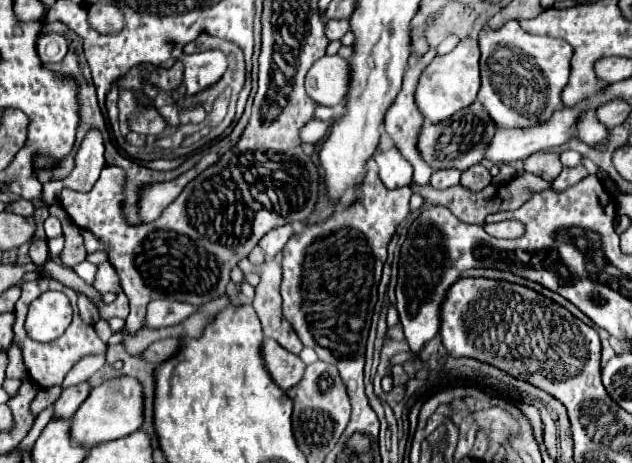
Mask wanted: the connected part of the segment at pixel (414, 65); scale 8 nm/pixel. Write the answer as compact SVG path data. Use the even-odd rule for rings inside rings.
M430 48L422 58L416 58L414 54L410 56L408 60L408 70L404 74L404 82L402 82L402 90L398 92L394 104L390 106L390 110L386 112L386 118L384 118L384 128L386 128L386 134L394 140L394 146L400 150L400 154L412 164L414 168L414 182L416 184L426 184L430 180L430 174L432 174L432 168L424 162L424 158L420 158L420 150L416 150L416 134L420 134L420 126L424 122L422 114L416 110L416 102L414 102L414 90L416 90L416 84L418 84L418 76L420 72L424 70L424 66L436 56L436 50Z

